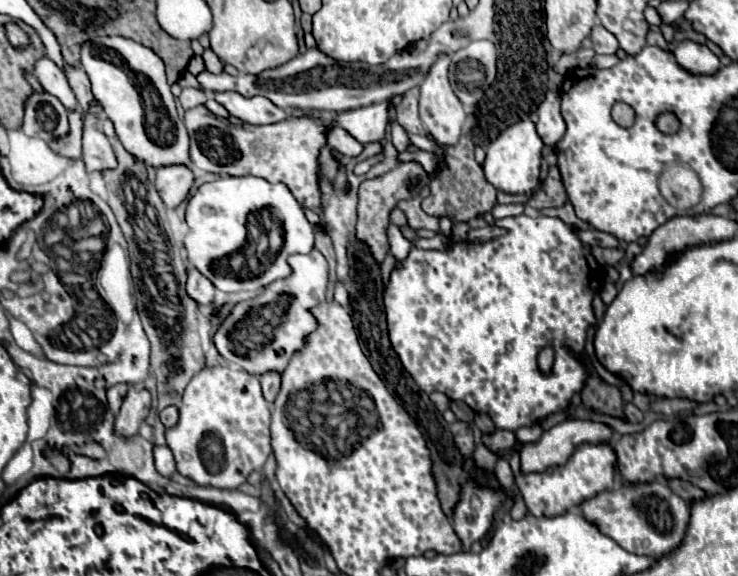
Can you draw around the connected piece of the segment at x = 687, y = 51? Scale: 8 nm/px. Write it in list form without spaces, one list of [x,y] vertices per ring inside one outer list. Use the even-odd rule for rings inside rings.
[[[683,40],[673,50],[677,62],[693,74],[715,74],[719,70],[719,58],[705,46],[691,40]]]

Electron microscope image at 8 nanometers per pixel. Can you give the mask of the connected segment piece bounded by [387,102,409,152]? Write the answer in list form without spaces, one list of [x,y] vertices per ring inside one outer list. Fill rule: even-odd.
[[[391,102],[387,104],[387,112],[389,112],[389,122],[391,122],[391,140],[393,140],[393,146],[399,152],[405,152],[405,148],[409,144],[409,138],[407,138],[407,132],[403,130],[403,126],[397,122],[397,118],[395,118],[395,106]]]

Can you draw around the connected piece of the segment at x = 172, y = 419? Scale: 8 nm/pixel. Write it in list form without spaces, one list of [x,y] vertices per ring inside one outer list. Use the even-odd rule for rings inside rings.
[[[167,406],[165,410],[161,410],[161,422],[165,424],[165,428],[171,428],[175,426],[179,420],[179,412],[175,406]]]

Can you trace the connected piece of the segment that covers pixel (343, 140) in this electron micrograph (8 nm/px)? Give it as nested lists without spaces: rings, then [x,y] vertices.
[[[331,126],[327,130],[327,146],[331,146],[333,150],[337,150],[337,152],[349,156],[349,158],[357,156],[363,148],[347,130],[343,130],[339,126]]]

